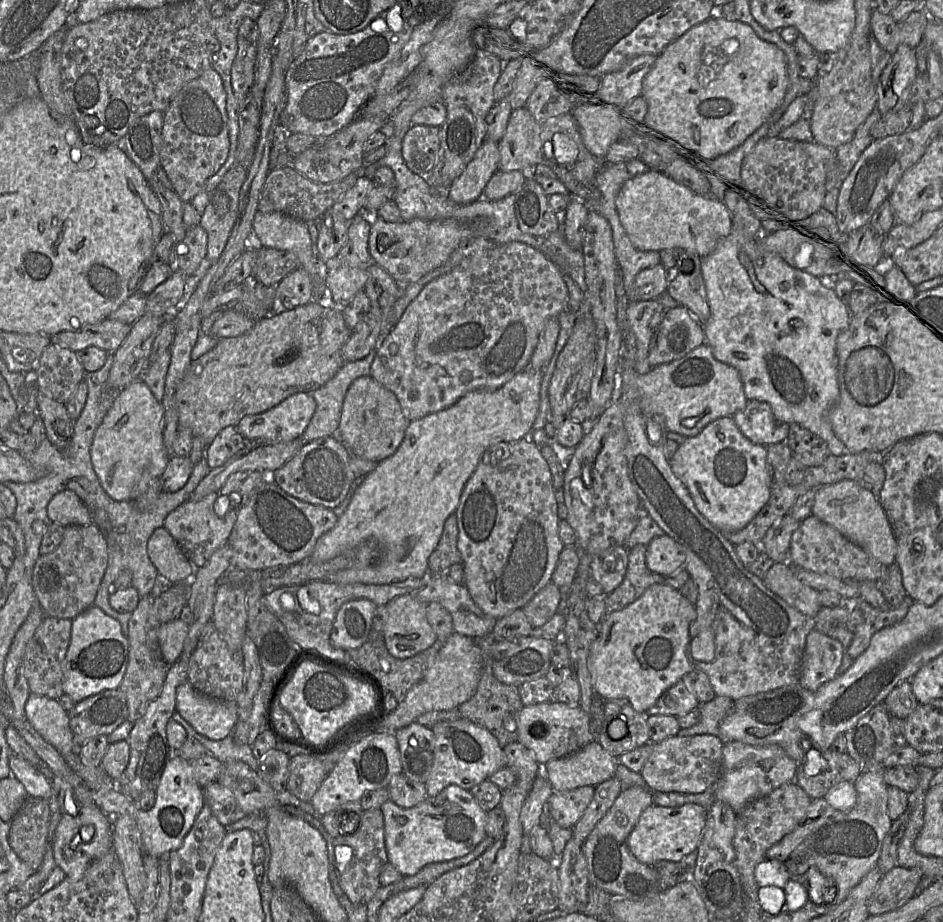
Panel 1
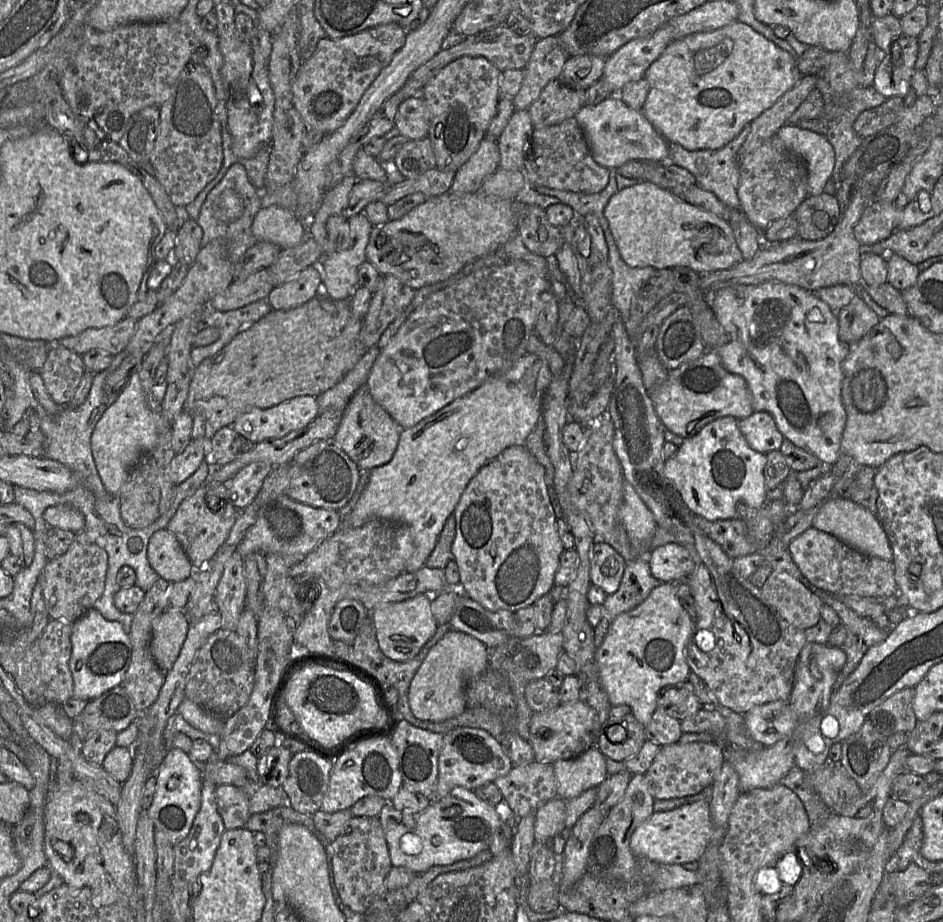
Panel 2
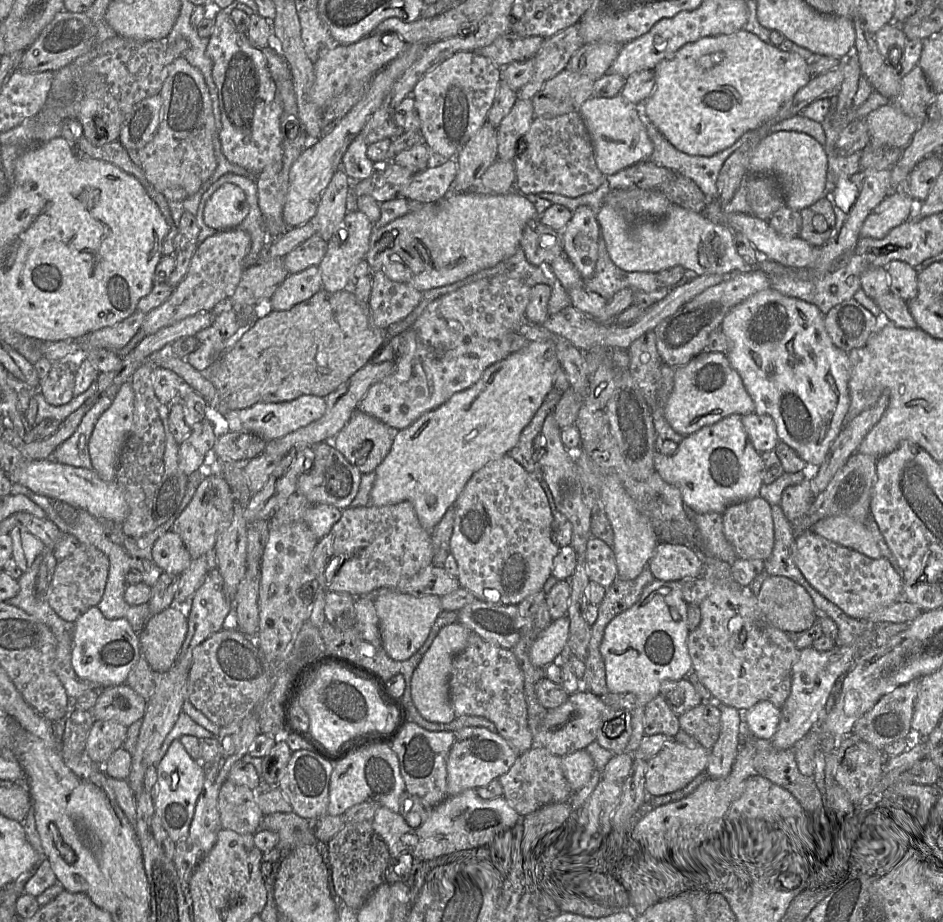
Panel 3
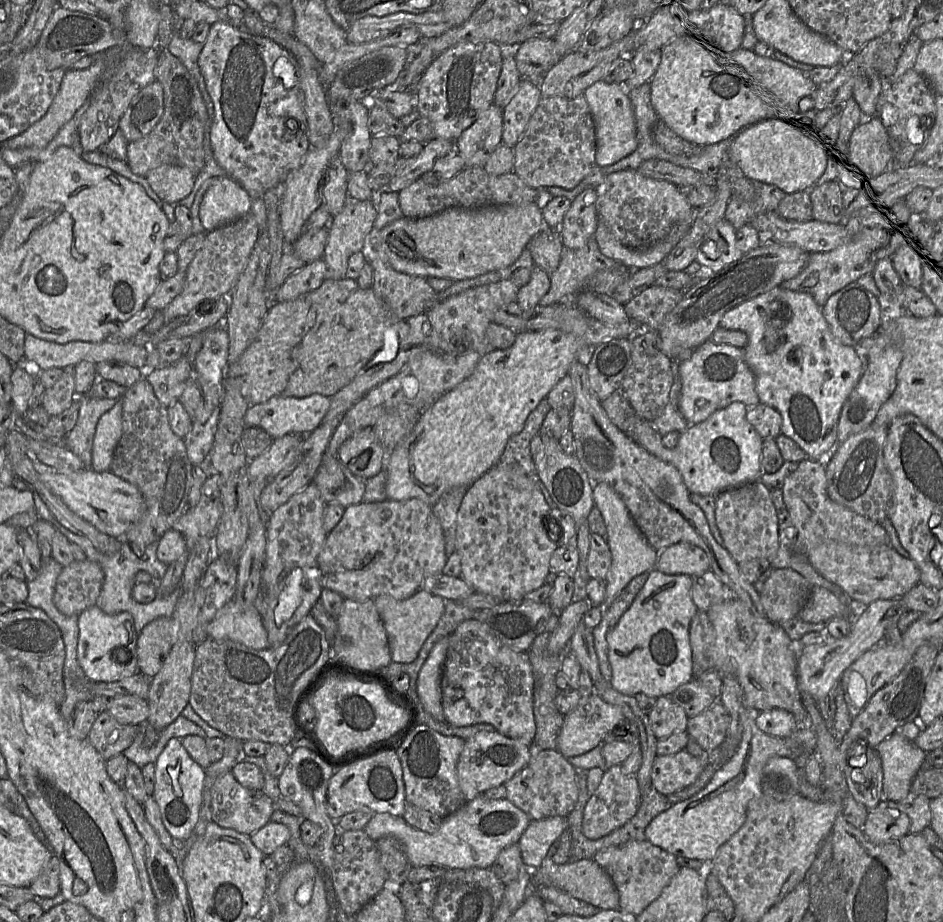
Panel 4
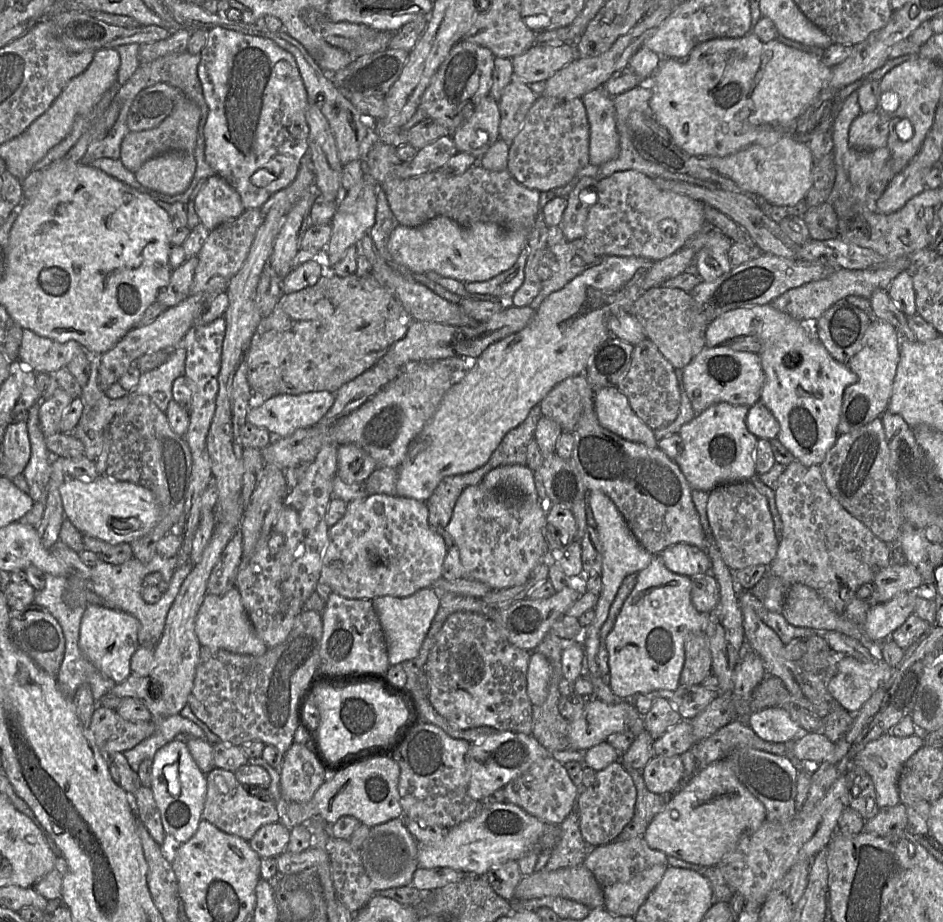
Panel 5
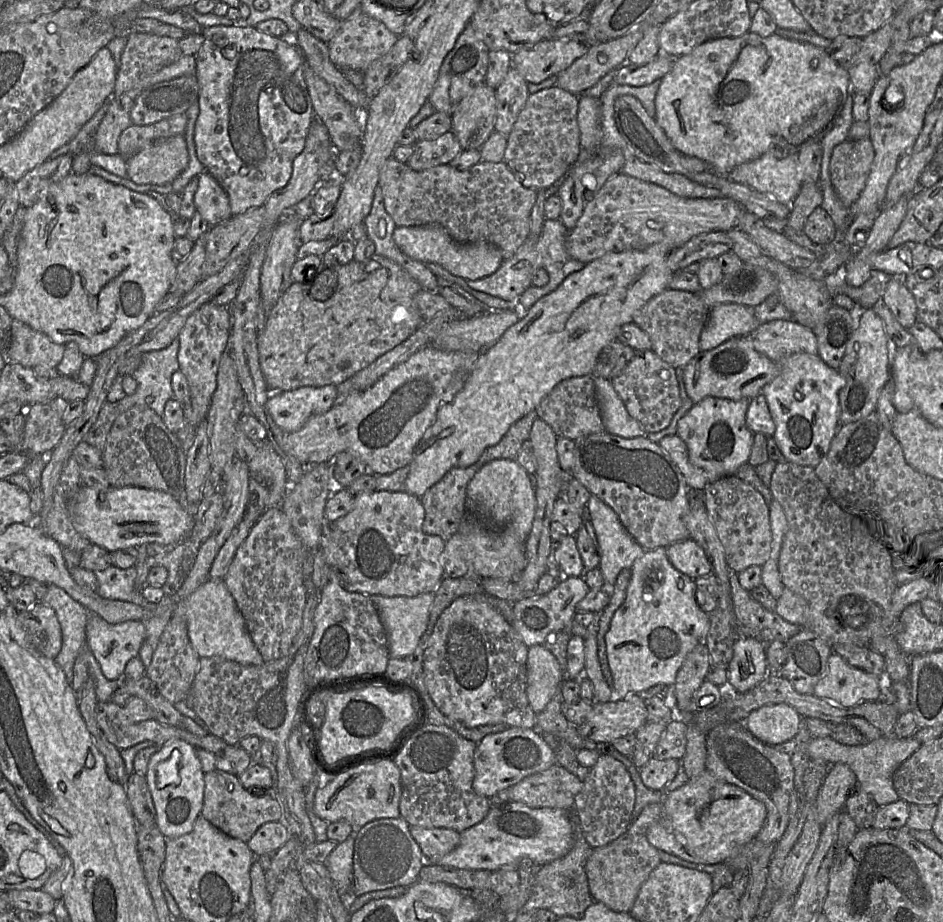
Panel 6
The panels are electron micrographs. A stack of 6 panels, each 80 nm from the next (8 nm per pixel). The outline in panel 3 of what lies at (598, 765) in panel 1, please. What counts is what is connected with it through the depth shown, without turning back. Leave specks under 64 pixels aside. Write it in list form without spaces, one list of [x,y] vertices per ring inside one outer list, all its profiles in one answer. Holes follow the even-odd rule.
[[[579,750],[561,758],[564,776],[575,793],[586,786],[596,766],[586,750]]]

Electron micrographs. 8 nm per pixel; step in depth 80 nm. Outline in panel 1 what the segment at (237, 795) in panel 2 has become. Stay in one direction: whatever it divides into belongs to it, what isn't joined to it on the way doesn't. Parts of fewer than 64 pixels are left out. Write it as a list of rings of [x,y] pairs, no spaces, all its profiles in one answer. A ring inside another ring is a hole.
[[[217,781],[203,787],[204,804],[209,805],[213,815],[223,825],[229,826],[243,818],[232,791]]]

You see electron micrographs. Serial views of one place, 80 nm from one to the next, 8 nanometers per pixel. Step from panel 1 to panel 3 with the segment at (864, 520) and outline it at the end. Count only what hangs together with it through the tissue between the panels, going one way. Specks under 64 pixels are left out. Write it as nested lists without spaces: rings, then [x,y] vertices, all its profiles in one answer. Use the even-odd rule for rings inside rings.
[[[846,516],[818,520],[811,528],[816,534],[867,557],[881,558],[881,551],[867,525]]]

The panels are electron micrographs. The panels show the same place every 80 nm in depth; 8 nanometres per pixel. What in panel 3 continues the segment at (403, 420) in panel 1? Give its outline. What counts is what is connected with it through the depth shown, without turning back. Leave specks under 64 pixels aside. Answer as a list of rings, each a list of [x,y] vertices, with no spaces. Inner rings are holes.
[[[360,409],[333,439],[334,447],[362,474],[370,473],[391,450],[394,430]]]

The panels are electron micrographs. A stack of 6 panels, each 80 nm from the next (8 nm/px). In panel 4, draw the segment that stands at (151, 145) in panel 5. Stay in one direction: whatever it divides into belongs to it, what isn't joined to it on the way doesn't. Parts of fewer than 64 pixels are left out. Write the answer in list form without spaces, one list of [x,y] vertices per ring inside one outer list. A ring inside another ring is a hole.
[[[167,47],[159,50],[155,76],[163,87],[164,113],[147,136],[128,143],[126,162],[133,174],[142,177],[164,164],[189,168],[197,176],[205,164],[203,142],[209,118],[207,108],[196,80],[183,63]]]

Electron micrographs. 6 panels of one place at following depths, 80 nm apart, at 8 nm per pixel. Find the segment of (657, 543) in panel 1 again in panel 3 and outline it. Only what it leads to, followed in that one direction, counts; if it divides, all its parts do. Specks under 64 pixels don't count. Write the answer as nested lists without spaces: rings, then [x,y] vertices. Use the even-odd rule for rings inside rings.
[[[659,542],[648,568],[655,579],[662,581],[702,576],[702,562],[696,550],[674,543]]]

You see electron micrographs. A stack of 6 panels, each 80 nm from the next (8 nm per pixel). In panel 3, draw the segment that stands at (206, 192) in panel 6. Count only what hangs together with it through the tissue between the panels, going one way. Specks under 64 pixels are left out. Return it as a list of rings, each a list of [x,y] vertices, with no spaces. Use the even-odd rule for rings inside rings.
[[[224,183],[207,201],[204,221],[217,231],[225,231],[237,227],[248,213],[249,204],[243,190],[233,183]]]

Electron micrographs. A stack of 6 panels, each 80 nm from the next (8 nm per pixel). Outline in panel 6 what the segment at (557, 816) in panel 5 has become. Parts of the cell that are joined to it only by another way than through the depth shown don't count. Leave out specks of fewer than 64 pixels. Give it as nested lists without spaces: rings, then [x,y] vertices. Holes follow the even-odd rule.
[[[559,764],[529,775],[508,788],[512,802],[520,802],[532,808],[574,808],[575,796],[582,782],[576,775]]]

